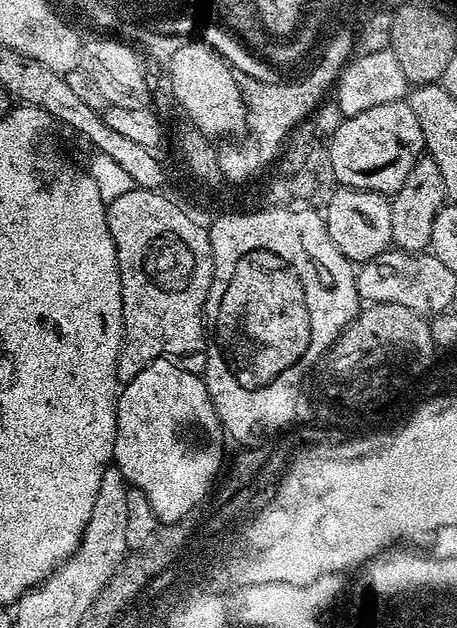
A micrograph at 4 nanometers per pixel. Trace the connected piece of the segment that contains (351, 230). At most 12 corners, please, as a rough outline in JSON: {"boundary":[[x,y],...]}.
{"boundary":[[340,186],[322,215],[359,266],[393,247],[385,193]]}

